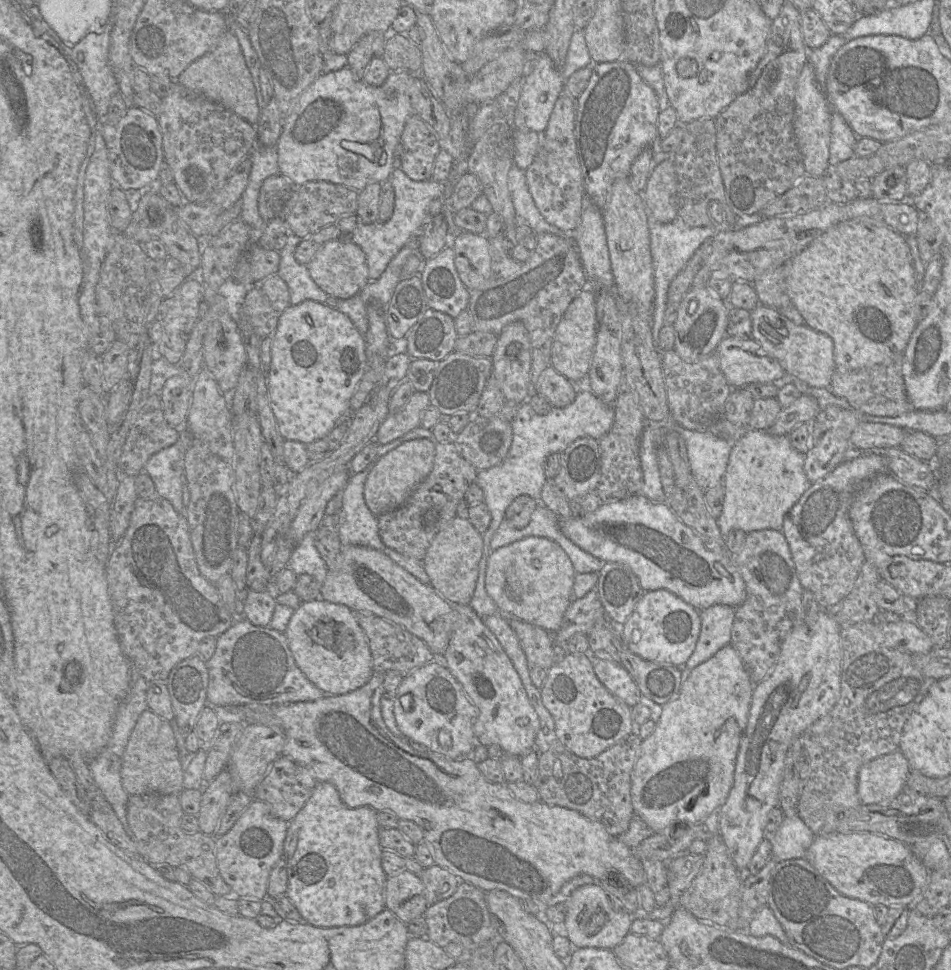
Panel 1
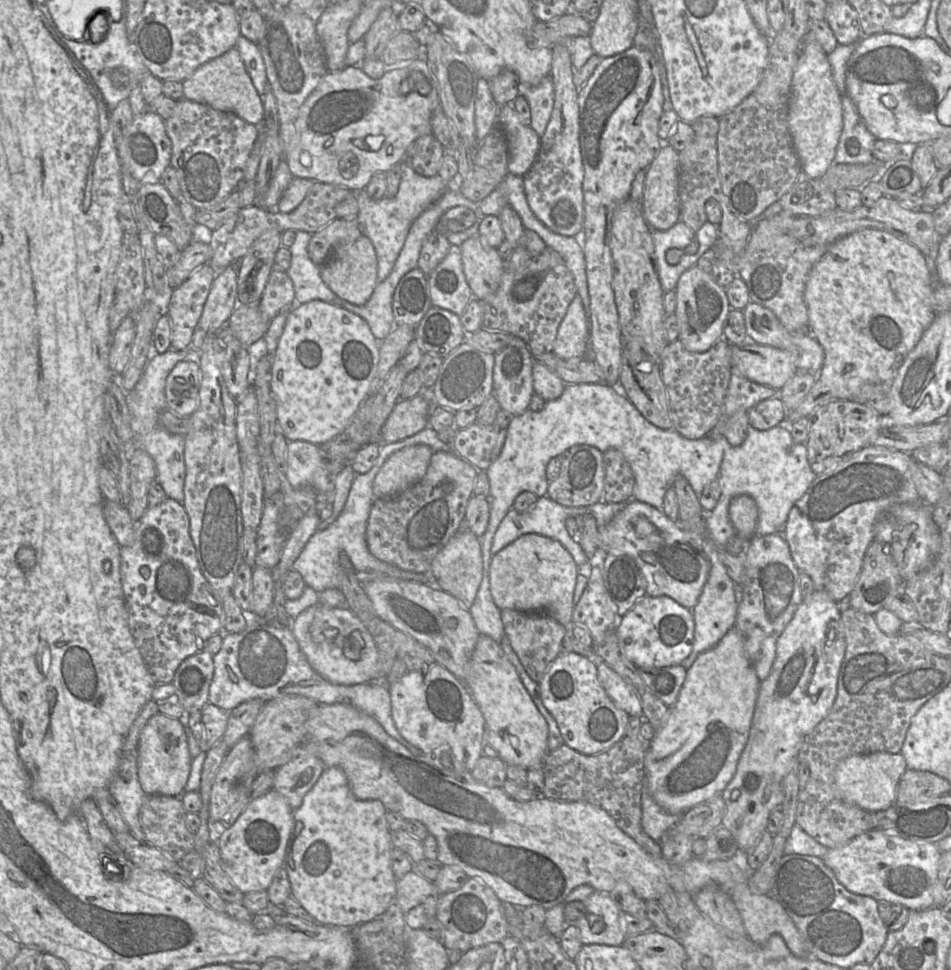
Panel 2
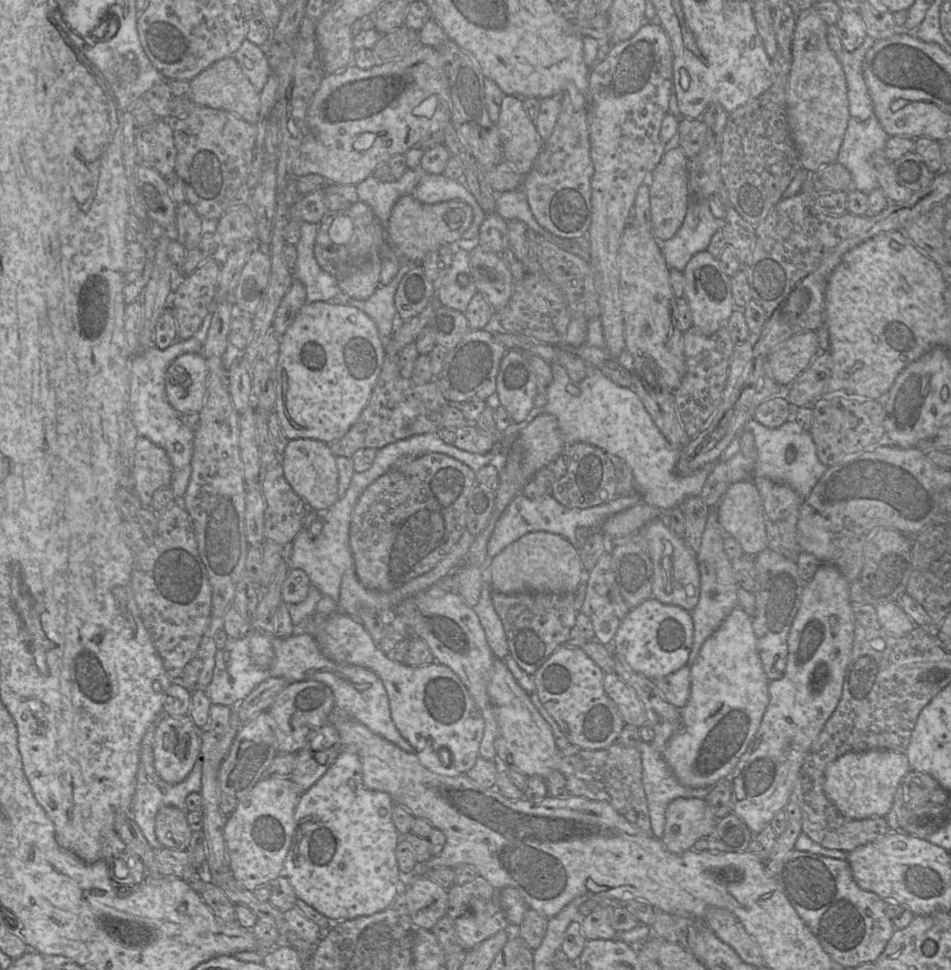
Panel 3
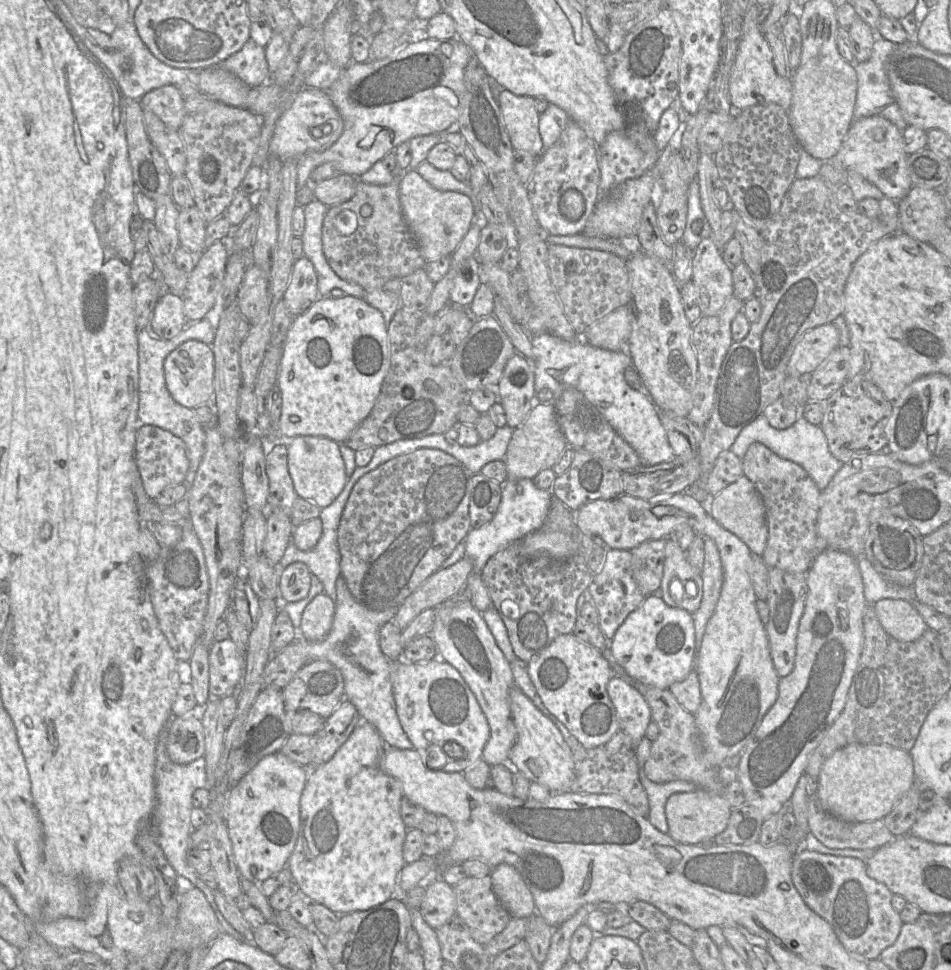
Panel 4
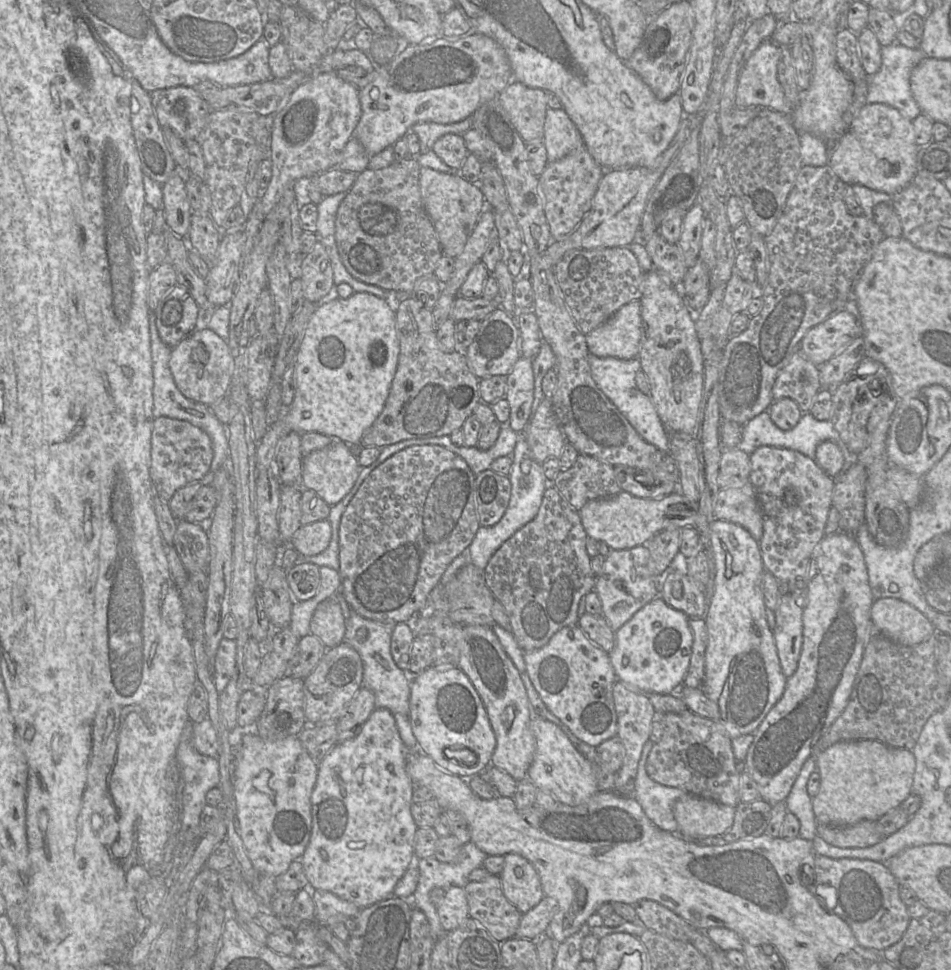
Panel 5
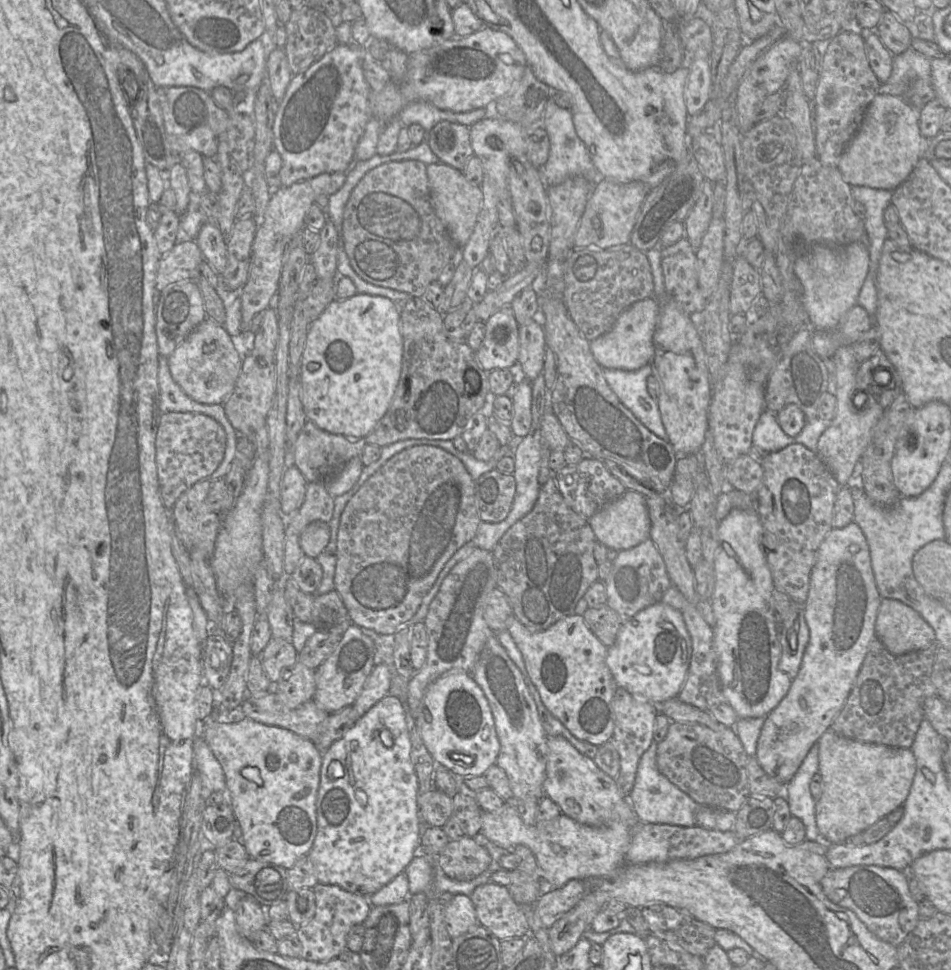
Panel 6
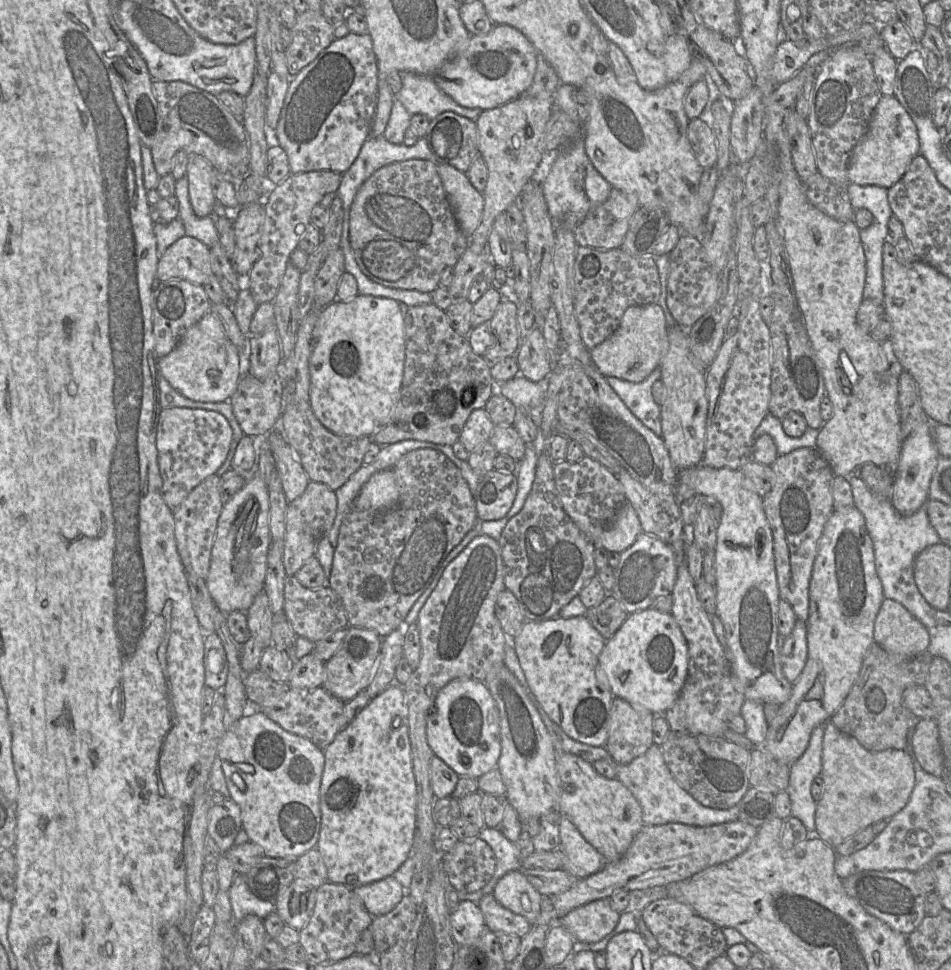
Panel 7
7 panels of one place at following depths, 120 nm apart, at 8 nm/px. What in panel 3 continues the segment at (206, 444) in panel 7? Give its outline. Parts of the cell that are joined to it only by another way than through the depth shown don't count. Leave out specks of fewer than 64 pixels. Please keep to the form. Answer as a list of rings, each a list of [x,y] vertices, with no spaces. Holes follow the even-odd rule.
[[[139,436],[135,447],[133,467],[134,493],[145,506],[149,506],[153,493],[161,487],[169,487],[173,467],[164,449],[149,439]]]

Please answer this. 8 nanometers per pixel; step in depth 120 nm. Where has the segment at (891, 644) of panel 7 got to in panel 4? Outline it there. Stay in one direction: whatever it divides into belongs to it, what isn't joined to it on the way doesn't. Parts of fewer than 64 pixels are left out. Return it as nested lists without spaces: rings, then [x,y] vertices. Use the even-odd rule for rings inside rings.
[[[881,599],[875,604],[868,604],[873,605],[874,610],[876,612],[877,618],[884,628],[884,630],[894,639],[901,641],[901,642],[912,642],[918,639],[927,629],[928,626],[920,613],[917,611],[917,609],[913,606],[913,604],[907,600],[904,599]]]

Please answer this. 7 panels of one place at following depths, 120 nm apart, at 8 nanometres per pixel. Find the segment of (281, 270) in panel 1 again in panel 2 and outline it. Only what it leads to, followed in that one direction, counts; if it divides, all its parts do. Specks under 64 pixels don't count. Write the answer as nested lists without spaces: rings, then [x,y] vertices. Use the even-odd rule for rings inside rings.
[[[295,231],[295,241],[289,250],[291,263],[286,271],[293,282],[295,302],[305,304],[313,300],[330,303],[337,295],[323,282],[320,267],[312,262],[308,255],[308,244],[312,234]]]

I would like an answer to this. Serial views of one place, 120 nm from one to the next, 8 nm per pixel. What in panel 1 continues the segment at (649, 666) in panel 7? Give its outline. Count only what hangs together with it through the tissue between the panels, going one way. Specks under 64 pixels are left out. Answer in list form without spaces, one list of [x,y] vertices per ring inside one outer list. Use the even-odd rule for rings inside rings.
[[[669,590],[646,591],[633,612],[620,626],[623,646],[632,653],[656,663],[685,667],[693,653],[701,629],[700,614]]]

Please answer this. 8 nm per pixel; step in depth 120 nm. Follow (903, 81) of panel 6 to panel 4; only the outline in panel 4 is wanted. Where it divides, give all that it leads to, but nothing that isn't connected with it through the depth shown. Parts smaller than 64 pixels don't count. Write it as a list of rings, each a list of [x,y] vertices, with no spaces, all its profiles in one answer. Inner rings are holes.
[[[876,34],[871,57],[865,62],[853,63],[857,74],[857,95],[853,112],[853,122],[863,117],[879,115],[889,120],[900,130],[908,126],[892,94],[886,72],[888,58],[896,46],[896,43]]]

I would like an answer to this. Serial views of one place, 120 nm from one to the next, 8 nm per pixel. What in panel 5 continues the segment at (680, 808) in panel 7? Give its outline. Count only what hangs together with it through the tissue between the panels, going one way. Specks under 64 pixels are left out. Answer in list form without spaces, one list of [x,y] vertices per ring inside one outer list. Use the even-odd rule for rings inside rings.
[[[647,740],[643,746],[635,780],[635,799],[645,815],[660,829],[678,834],[673,805],[688,793],[681,788],[659,784],[646,772],[646,761],[654,743]]]

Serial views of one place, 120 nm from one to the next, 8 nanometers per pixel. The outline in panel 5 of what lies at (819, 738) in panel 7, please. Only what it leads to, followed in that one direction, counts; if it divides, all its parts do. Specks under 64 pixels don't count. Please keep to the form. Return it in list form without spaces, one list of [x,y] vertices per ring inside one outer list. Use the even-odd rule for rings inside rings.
[[[816,755],[810,756],[802,766],[785,803],[787,810],[793,813],[800,824],[799,837],[812,841],[817,836],[817,820],[812,806],[812,798],[807,792],[810,775],[816,771]]]

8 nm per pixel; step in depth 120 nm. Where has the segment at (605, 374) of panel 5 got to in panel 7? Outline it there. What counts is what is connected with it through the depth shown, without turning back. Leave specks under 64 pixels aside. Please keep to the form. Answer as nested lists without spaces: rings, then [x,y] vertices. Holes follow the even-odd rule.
[[[659,366],[641,382],[630,382],[611,376],[607,376],[606,381],[628,409],[647,428],[662,438],[661,405],[658,405],[652,396],[652,385],[660,378],[661,368]]]

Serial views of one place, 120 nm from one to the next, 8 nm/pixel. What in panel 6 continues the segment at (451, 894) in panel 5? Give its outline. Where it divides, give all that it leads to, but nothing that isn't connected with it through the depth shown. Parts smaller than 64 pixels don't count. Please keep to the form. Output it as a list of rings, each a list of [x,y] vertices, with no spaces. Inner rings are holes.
[[[456,894],[444,912],[446,928],[452,939],[473,931],[478,923],[472,900],[464,894]]]

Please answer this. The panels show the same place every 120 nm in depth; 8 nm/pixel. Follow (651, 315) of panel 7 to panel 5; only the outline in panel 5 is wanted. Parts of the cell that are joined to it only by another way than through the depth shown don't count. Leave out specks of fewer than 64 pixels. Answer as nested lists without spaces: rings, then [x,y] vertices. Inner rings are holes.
[[[631,301],[585,335],[591,354],[597,357],[636,358],[642,332],[641,303]]]

